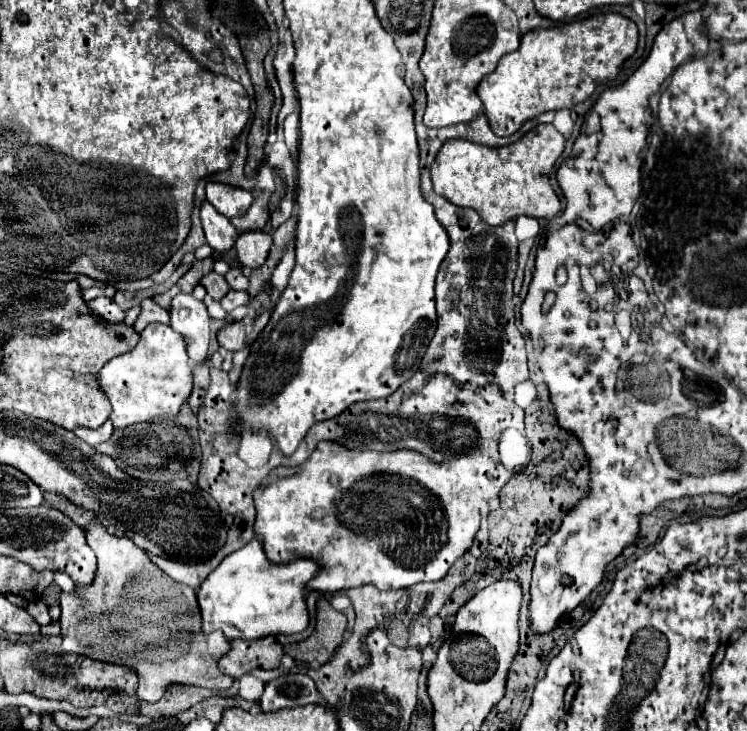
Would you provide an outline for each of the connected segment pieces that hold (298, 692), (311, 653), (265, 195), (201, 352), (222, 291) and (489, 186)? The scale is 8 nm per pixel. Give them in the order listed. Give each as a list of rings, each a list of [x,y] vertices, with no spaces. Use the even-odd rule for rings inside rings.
[[[303,673],[273,679],[265,685],[265,691],[259,699],[263,711],[279,711],[283,707],[299,707],[307,703],[319,703],[319,695],[313,679]]]
[[[325,603],[317,613],[315,633],[297,645],[287,645],[285,653],[291,655],[293,659],[305,661],[305,663],[307,661],[327,663],[335,655],[335,651],[343,639],[345,625],[347,625],[347,617],[339,611],[335,611],[329,603]]]
[[[269,189],[261,191],[255,197],[251,209],[243,217],[231,219],[231,223],[237,227],[237,231],[259,231],[267,225],[267,221],[269,221],[269,195],[271,195]]]
[[[179,293],[171,299],[169,317],[169,327],[185,337],[185,343],[189,347],[189,359],[195,363],[205,361],[211,339],[209,311],[205,303],[195,299],[193,295]]]
[[[209,273],[209,275],[205,275],[203,279],[201,279],[201,285],[207,289],[207,293],[213,297],[213,299],[221,299],[221,295],[227,295],[229,291],[231,291],[231,287],[229,287],[229,283],[225,281],[225,277],[223,275],[219,275],[219,273]]]
[[[537,125],[519,141],[503,147],[451,139],[445,141],[431,165],[433,189],[459,207],[475,209],[489,225],[505,225],[521,215],[553,219],[561,211],[561,203],[549,185],[549,171],[563,149],[565,137],[553,125]]]

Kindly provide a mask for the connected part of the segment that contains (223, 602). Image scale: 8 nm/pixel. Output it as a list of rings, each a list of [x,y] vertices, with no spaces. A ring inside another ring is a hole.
[[[259,539],[249,541],[239,551],[227,555],[201,583],[197,599],[203,615],[203,631],[221,629],[227,639],[261,639],[265,635],[295,635],[305,631],[309,625],[305,589],[319,569],[319,563],[311,559],[277,565],[265,557]]]

